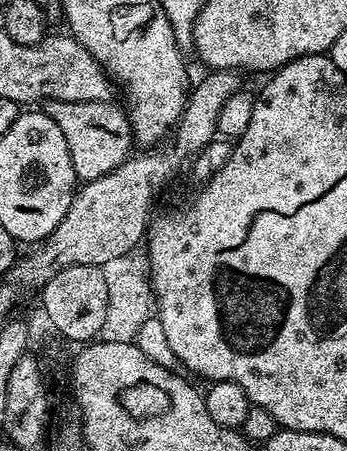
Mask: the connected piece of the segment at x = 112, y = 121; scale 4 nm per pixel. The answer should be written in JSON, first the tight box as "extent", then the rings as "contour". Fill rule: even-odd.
{"extent":[44,100,132,182],"contour":[[[49,100],[44,113],[53,120],[68,144],[68,156],[72,156],[75,175],[82,182],[91,182],[116,168],[131,157],[132,135],[130,119],[121,105],[109,102],[65,102]]]}

